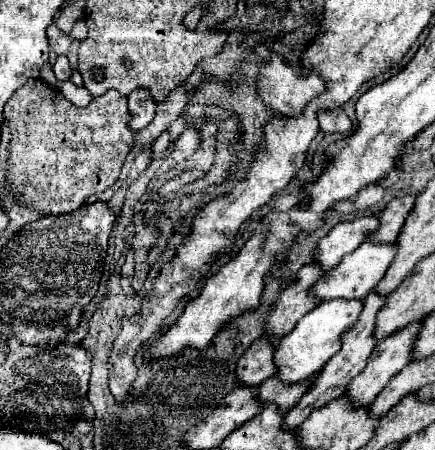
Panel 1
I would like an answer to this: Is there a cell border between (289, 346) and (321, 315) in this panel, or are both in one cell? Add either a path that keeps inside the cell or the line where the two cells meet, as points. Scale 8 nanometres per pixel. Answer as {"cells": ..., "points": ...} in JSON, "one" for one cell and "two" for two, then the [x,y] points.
{"cells":"one","points":[[305,328]]}

